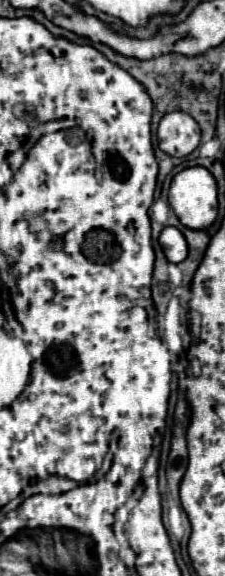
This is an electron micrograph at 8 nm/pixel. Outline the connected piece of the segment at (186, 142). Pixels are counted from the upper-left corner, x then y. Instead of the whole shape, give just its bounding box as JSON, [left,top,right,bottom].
[158,111,200,157]

